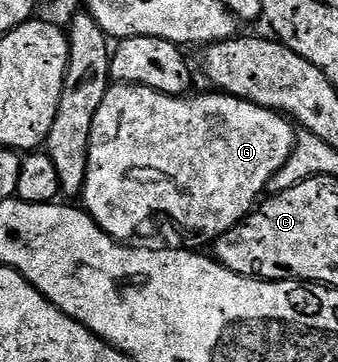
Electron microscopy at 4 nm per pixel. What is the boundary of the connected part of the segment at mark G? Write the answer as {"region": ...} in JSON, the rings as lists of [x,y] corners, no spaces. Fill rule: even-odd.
{"region":[[[112,84],[107,87],[105,100],[101,100],[101,108],[97,108],[97,116],[93,116],[93,128],[89,140],[89,160],[81,195],[81,206],[91,215],[91,219],[116,242],[130,243],[134,239],[131,237],[138,230],[145,229],[150,222],[160,222],[164,232],[167,233],[166,245],[168,247],[203,248],[206,242],[207,245],[214,243],[215,239],[223,234],[228,234],[238,222],[242,222],[252,210],[256,209],[257,203],[264,197],[263,189],[266,191],[270,187],[273,176],[277,176],[277,172],[281,172],[281,168],[291,159],[291,153],[295,151],[296,127],[284,115],[274,110],[266,110],[264,106],[232,97],[226,99],[227,103],[224,104],[223,110],[191,110],[187,100],[183,96],[162,94],[153,88],[144,86]]]}

